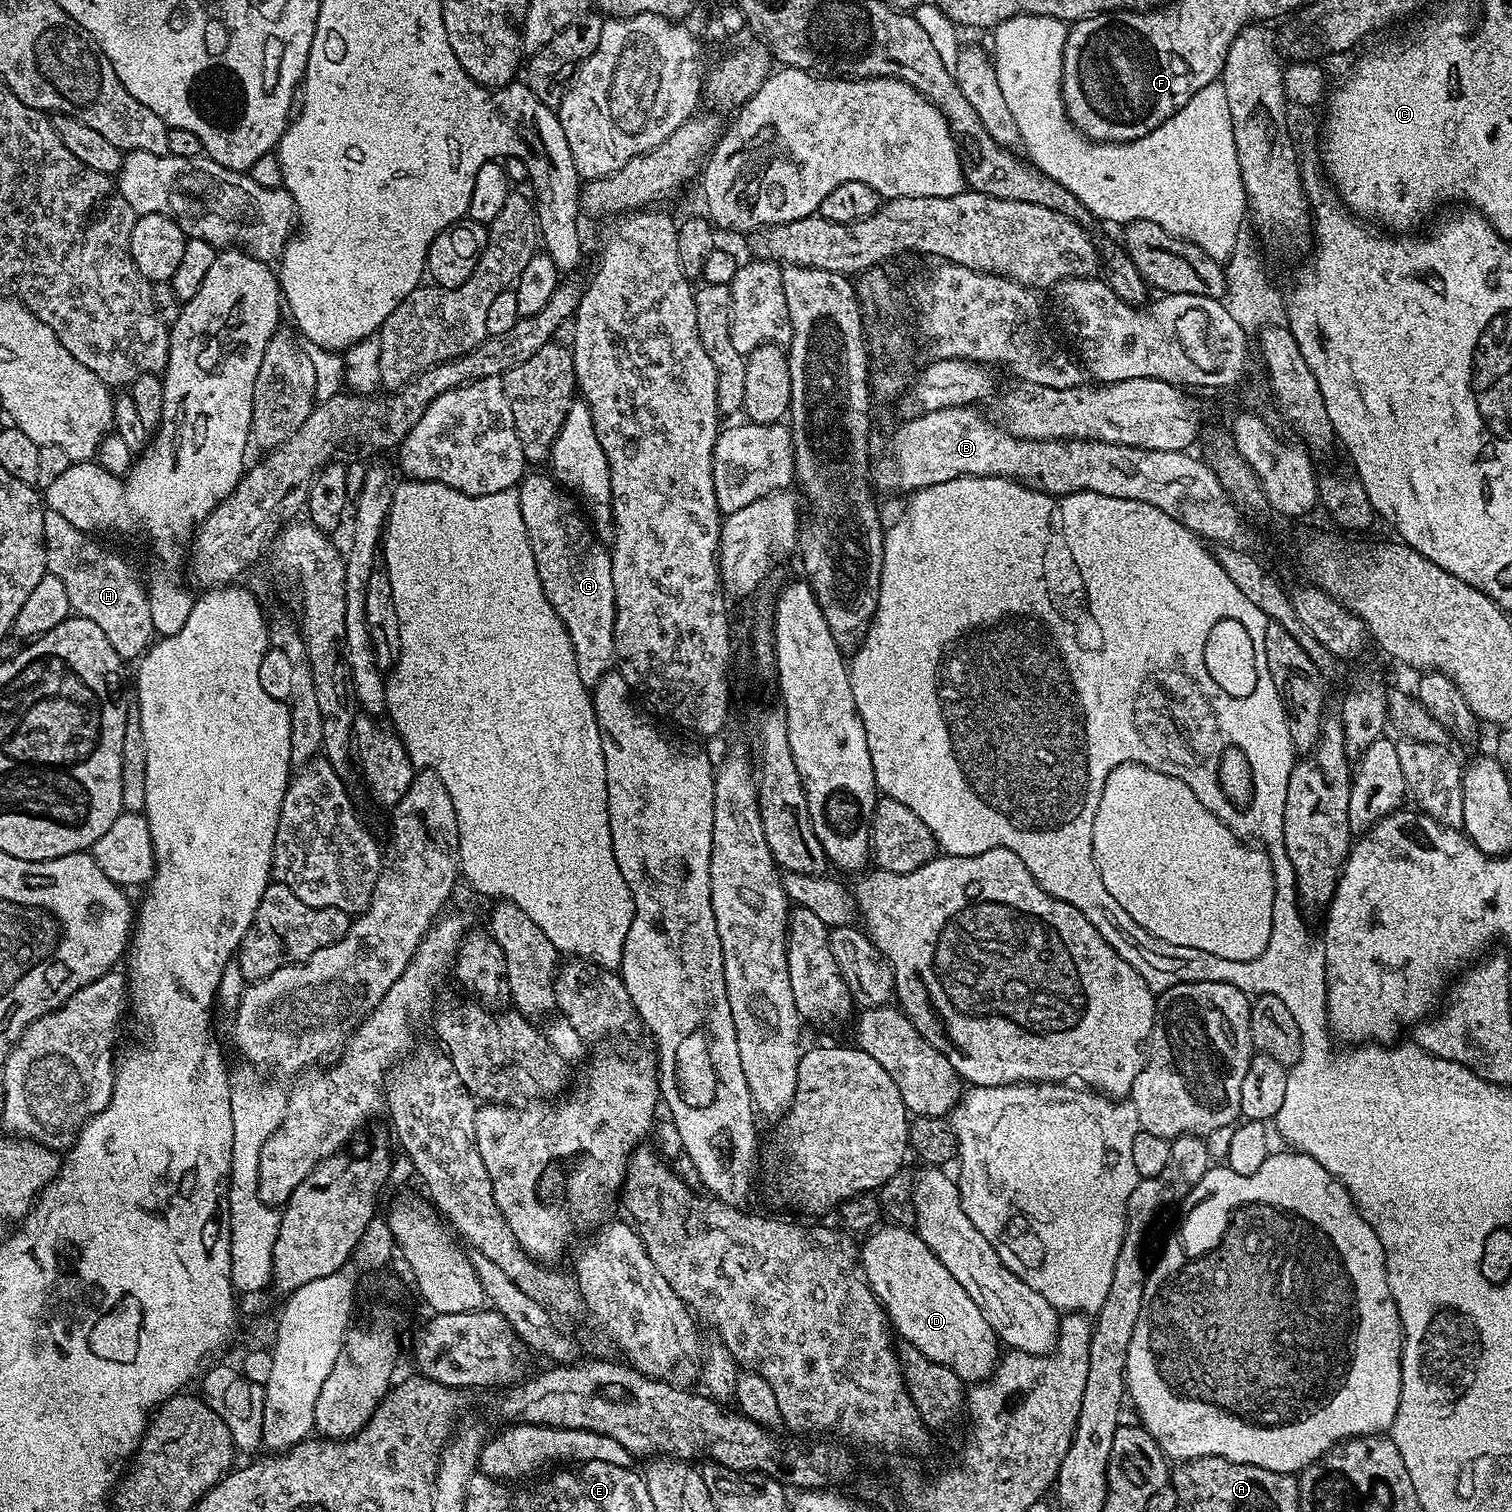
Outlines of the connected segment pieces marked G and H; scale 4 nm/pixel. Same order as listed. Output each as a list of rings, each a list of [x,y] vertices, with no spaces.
[[[528,474],[521,480],[516,490],[523,521],[526,523],[527,537],[534,553],[539,581],[547,600],[555,608],[559,620],[566,626],[567,636],[575,650],[575,665],[578,676],[585,687],[595,687],[597,681],[615,663],[613,626],[616,620],[612,557],[609,549],[597,540],[585,517],[579,512],[577,503],[549,475]]]
[[[51,510],[45,511],[44,553],[48,559],[48,571],[54,574],[54,578],[62,581],[62,586],[66,586],[72,612],[77,616],[90,618],[90,622],[95,622],[101,628],[102,634],[106,634],[106,639],[110,642],[110,646],[114,646],[121,661],[139,661],[154,640],[145,581],[143,579],[140,581],[139,574],[118,553],[107,552],[96,540],[99,539],[70,526],[70,522],[62,518],[62,514]]]

